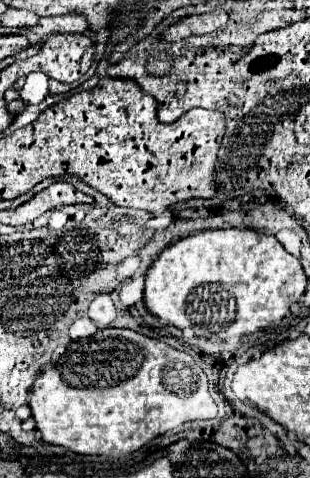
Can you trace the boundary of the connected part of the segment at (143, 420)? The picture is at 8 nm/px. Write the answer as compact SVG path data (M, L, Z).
M111 327L111 329L101 329L101 331L97 331L95 335L91 335L91 337L87 337L87 339L73 341L73 343L67 347L67 353L65 353L61 359L57 359L53 365L55 365L55 367L43 371L43 373L37 377L37 381L35 381L35 385L33 385L33 399L31 399L29 407L31 407L31 411L33 411L33 417L35 417L35 421L37 421L37 429L41 431L45 443L67 447L67 449L71 449L73 453L79 453L79 455L107 455L107 457L119 459L119 457L125 457L125 455L129 455L129 453L135 453L137 449L141 449L141 447L143 447L145 443L149 443L151 439L155 439L155 437L159 437L159 435L163 435L163 433L167 433L167 431L179 427L179 425L185 423L185 421L213 419L213 417L217 417L217 405L215 405L215 401L211 399L209 389L207 389L207 375L205 375L203 369L197 365L197 361L195 361L191 355L187 355L187 353L183 353L183 351L177 351L177 349L173 349L171 345L167 345L167 343L163 343L163 341L159 341L159 339L149 339L149 337L145 337L145 335L137 333L137 331L131 331L131 329L113 329L113 327Z

